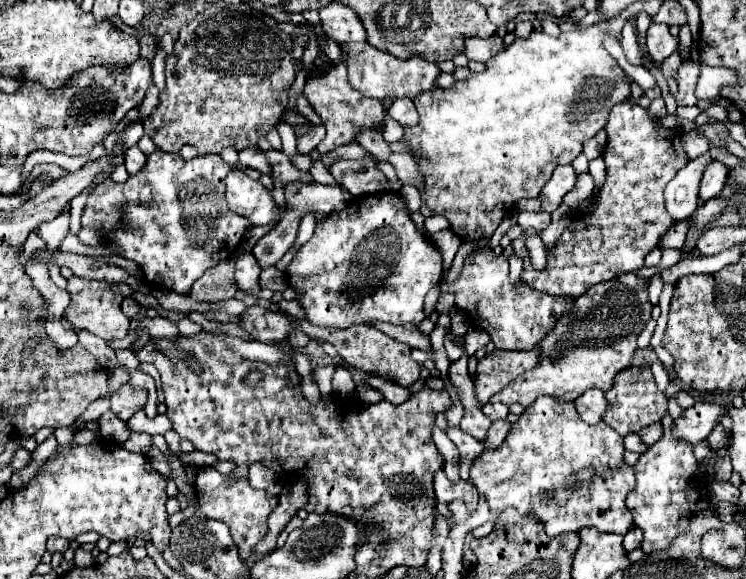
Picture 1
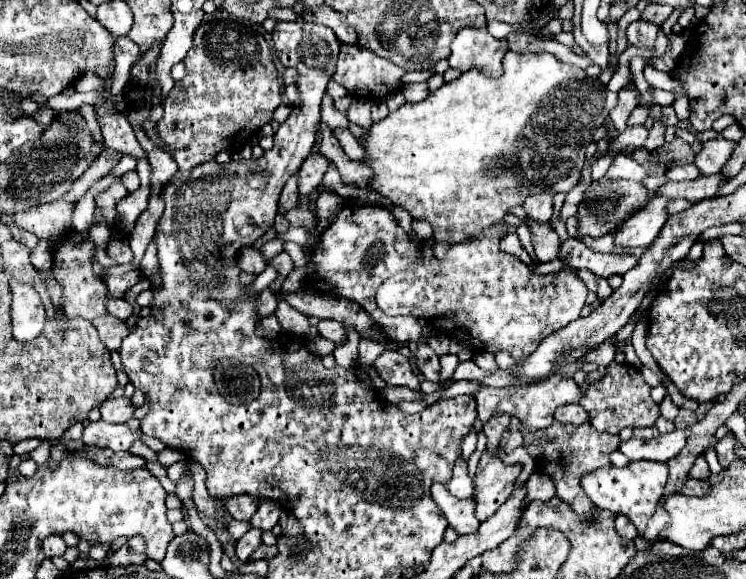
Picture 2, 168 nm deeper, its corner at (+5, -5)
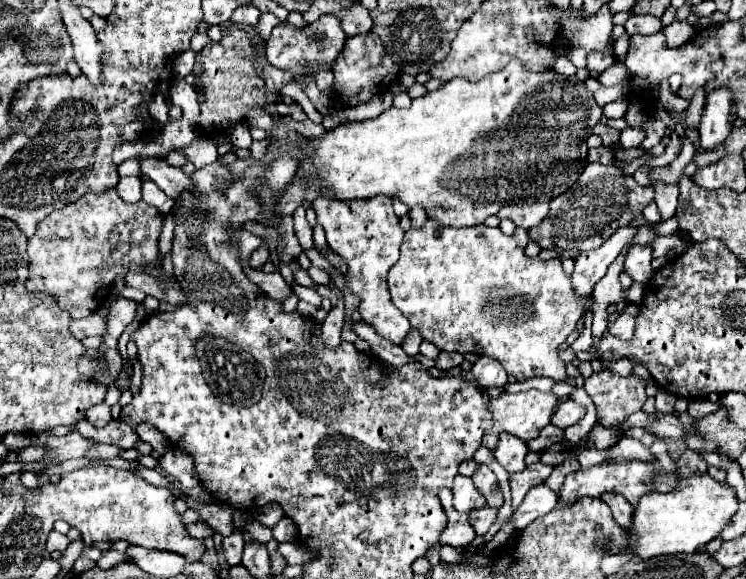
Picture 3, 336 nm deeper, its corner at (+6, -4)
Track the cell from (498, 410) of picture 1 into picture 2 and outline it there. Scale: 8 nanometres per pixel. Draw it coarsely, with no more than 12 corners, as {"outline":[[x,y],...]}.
{"outline":[[508,415],[484,423],[488,449],[498,455],[502,433],[510,425]]}

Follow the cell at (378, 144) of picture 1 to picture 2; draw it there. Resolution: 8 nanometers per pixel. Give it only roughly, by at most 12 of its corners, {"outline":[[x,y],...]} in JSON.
{"outline":[[330,93],[322,97],[322,123],[330,129],[346,129],[348,119],[334,107]]}

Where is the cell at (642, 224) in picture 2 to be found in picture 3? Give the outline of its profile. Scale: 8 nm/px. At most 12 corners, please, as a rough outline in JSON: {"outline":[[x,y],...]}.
{"outline":[[619,228],[599,248],[581,252],[571,274],[573,288],[591,296],[609,264],[637,236]]}

